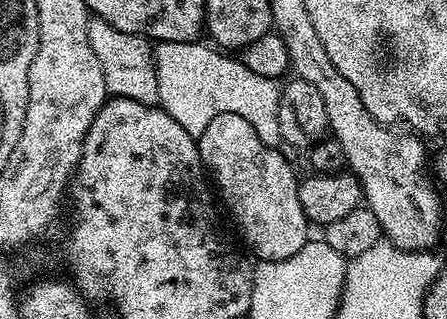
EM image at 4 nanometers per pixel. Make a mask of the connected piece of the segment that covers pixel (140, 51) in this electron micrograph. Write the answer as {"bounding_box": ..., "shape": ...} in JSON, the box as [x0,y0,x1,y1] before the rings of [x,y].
{"bounding_box":[86,17,158,106],"shape":[[[91,17],[86,24],[88,44],[92,52],[96,52],[96,60],[100,60],[100,68],[104,72],[106,88],[112,88],[112,96],[120,92],[120,98],[136,100],[149,106],[158,102],[157,68],[154,66],[154,49],[151,39],[132,32],[120,32],[120,28],[112,28],[108,20]]]}

